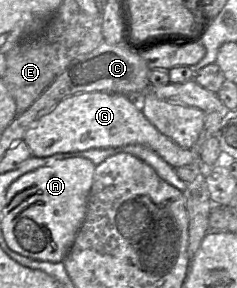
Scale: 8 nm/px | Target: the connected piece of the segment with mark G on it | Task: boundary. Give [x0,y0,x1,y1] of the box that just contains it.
[22,92,199,168]

